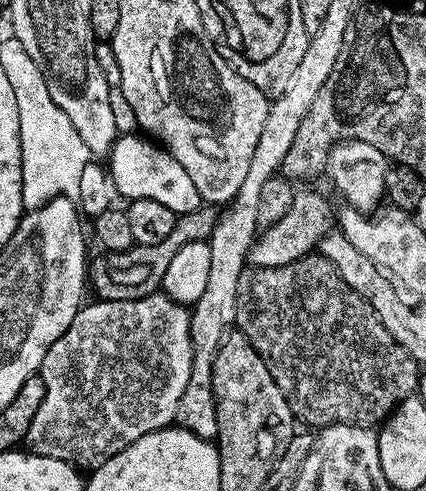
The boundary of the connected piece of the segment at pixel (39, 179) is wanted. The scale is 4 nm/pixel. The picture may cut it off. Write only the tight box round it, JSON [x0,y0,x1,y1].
[20,111,90,210]

